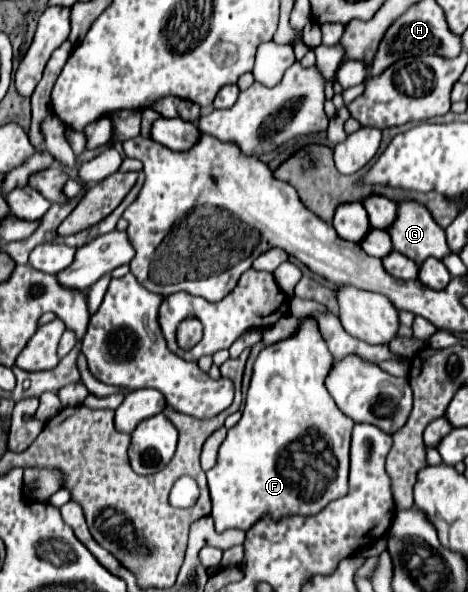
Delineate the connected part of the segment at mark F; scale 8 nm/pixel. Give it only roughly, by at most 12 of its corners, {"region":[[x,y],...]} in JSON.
{"region":[[312,316],[258,354],[208,470],[218,532],[348,492]]}

